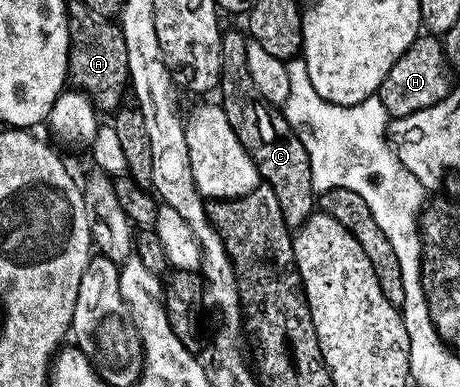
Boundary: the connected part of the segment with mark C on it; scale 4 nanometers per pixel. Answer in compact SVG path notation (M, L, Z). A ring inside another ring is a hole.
M244 30L221 32L221 82L219 84L219 105L227 113L235 137L247 149L255 169L262 180L279 197L279 209L283 209L283 221L290 229L302 227L315 211L315 192L311 181L311 161L303 141L295 137L291 125L284 114L274 104L269 103L255 89L251 73L247 73L247 35Z

